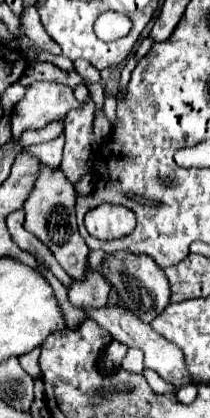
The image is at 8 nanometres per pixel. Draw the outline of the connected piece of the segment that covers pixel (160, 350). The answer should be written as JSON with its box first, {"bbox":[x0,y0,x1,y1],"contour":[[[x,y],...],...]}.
{"bbox":[88,305,192,389],"contour":[[[106,305],[98,309],[91,309],[88,312],[88,317],[94,319],[100,327],[104,327],[116,341],[128,345],[128,347],[138,347],[144,351],[144,365],[152,371],[156,371],[160,377],[164,377],[166,381],[174,383],[174,387],[178,389],[180,385],[186,385],[186,383],[192,383],[192,379],[188,379],[188,371],[184,367],[184,355],[182,351],[168,343],[162,335],[156,335],[150,325],[146,325],[144,321],[140,321],[130,309],[126,307],[120,307],[120,305]]]}

